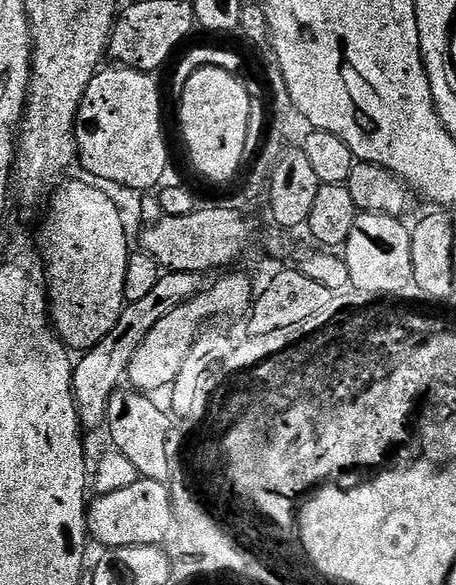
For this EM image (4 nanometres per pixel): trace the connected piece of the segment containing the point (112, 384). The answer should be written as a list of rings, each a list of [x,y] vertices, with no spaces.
[[[166,271],[155,282],[155,286],[139,302],[128,302],[121,309],[115,326],[111,326],[108,334],[93,348],[84,353],[82,360],[76,361],[73,369],[73,394],[77,398],[77,406],[81,414],[82,425],[86,429],[102,423],[107,412],[107,397],[114,390],[122,387],[123,381],[129,375],[131,358],[135,358],[135,350],[143,346],[143,338],[151,334],[155,322],[167,318],[171,310],[183,306],[191,298],[195,298],[203,290],[202,273],[200,272],[171,272]]]

